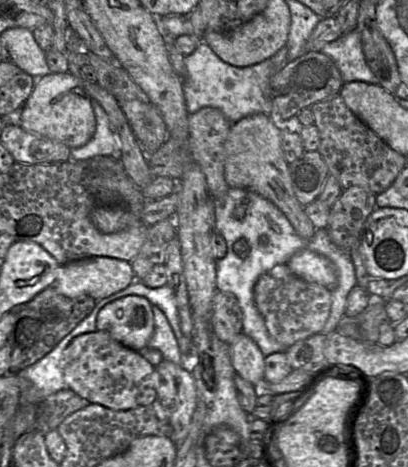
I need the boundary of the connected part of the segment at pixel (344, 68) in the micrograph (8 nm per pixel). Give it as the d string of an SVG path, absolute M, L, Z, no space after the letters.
M357 28L325 44L321 52L333 59L344 83L362 81L378 84L377 77L366 62Z

